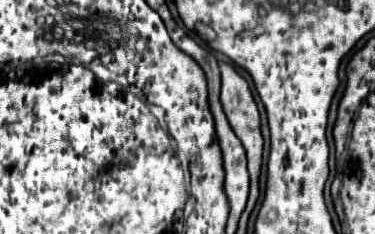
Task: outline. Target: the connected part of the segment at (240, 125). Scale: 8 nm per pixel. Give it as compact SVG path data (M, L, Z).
M220 62L220 72L222 72L222 94L220 102L224 108L224 114L234 130L234 134L240 138L244 150L246 150L247 169L250 172L250 196L248 196L248 212L252 212L258 200L258 176L260 176L260 166L262 166L262 134L260 134L260 114L256 108L256 102L252 98L248 82L228 64Z

